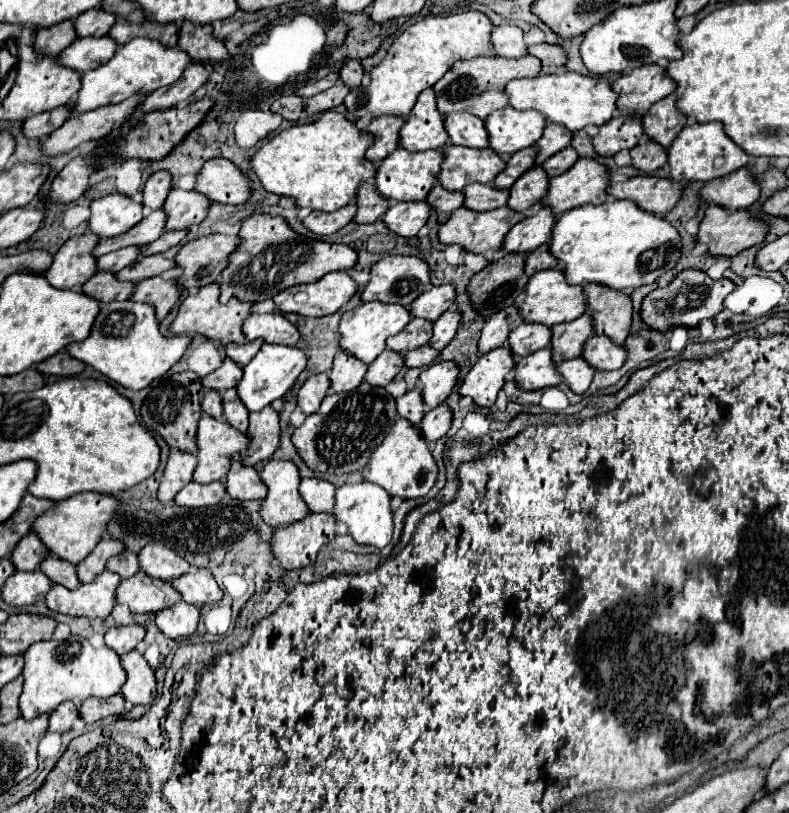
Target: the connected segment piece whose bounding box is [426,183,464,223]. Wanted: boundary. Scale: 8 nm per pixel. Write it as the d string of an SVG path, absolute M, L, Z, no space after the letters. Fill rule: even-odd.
M436 183L432 187L432 191L428 193L426 201L436 209L438 213L438 221L444 223L444 219L448 219L448 215L452 215L452 211L456 211L458 207L464 205L464 193L462 191L446 191L444 187L440 187L440 183Z

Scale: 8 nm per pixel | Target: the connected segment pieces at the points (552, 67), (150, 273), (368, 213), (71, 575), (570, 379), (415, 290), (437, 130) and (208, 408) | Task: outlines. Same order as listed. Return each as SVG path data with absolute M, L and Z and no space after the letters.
M538 43L538 45L530 45L528 53L542 61L542 73L558 73L566 65L566 53L562 45Z
M154 253L148 257L140 257L136 263L118 271L118 279L136 283L136 281L144 281L148 277L156 277L156 275L160 275L172 267L176 267L174 259L166 259L162 253Z
M364 183L358 189L358 197L356 197L356 205L358 205L358 213L354 217L356 223L374 223L376 219L380 219L384 215L384 211L390 207L390 201L384 199L378 191L374 183Z
M50 555L42 561L40 569L54 581L68 589L74 589L80 585L80 577L76 575L74 563L64 563L64 559L56 559L56 555Z
M580 357L564 361L562 365L558 365L558 371L564 375L566 385L574 393L584 393L592 383L592 377L596 375L596 371L592 371L592 367L588 367L588 363L584 363L584 359Z
M384 255L370 271L370 283L362 291L362 301L382 301L382 303L400 303L410 307L424 291L432 289L430 267L416 255Z
M432 87L422 91L414 109L410 111L402 131L402 145L408 151L426 151L440 149L448 141L448 133L444 129L444 117L436 107L436 93Z
M206 391L204 393L202 411L216 417L216 419L222 419L222 407L220 407L220 393L218 391Z

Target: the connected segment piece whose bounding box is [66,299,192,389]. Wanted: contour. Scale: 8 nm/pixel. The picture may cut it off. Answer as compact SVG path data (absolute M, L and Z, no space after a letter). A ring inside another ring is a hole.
M128 299L104 303L94 321L92 333L80 343L70 343L66 349L72 357L92 365L112 381L128 389L144 389L182 359L190 341L188 335L164 337L154 307L150 303L132 303Z

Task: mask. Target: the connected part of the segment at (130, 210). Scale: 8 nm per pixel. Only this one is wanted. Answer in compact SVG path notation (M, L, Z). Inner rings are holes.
M112 193L92 201L88 227L100 237L116 237L132 229L144 217L144 205L122 193Z

